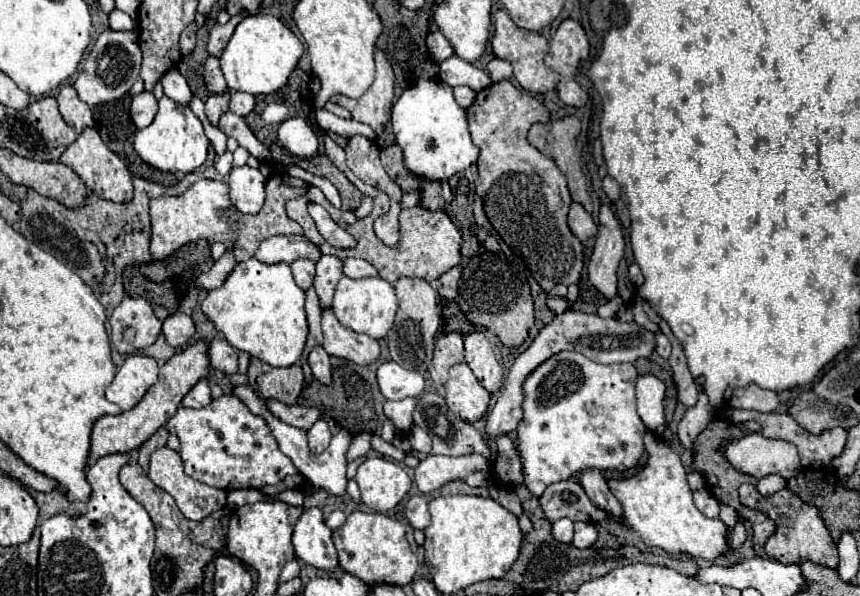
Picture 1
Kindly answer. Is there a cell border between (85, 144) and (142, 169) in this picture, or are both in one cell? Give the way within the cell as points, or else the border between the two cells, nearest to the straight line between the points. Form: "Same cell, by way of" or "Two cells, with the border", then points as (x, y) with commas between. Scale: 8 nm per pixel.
Two cells, with the border (93, 127), (96, 128), (102, 139), (110, 146), (110, 149), (122, 158), (122, 161), (128, 166), (130, 173), (134, 177)

